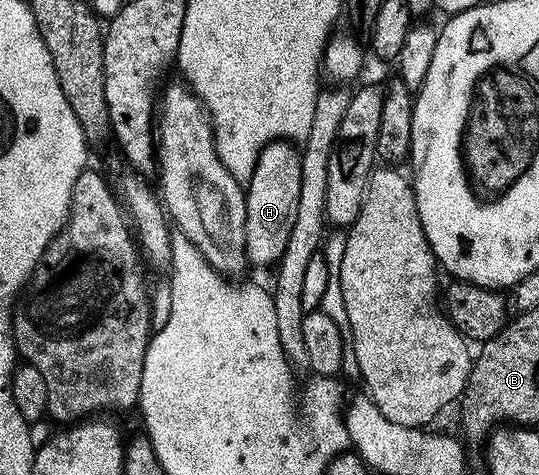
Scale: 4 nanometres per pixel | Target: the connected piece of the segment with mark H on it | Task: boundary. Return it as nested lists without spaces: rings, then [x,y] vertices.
[[[291,143],[268,144],[256,163],[256,169],[246,182],[246,246],[248,264],[275,265],[286,250],[290,230],[298,210],[298,190],[300,189],[300,152]]]

